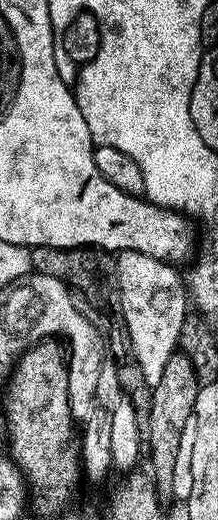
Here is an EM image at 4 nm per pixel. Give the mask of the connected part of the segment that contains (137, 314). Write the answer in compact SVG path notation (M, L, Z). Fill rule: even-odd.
M123 250L116 255L117 259L117 292L119 295L119 311L121 318L125 321L125 330L129 333L129 346L133 349L131 355L135 363L136 373L141 373L141 378L146 382L146 387L153 387L159 384L163 377L163 368L167 365L167 360L178 353L179 332L183 328L183 320L187 313L187 286L176 274L174 267L170 263L156 258L155 256L143 256L143 252L134 250Z

